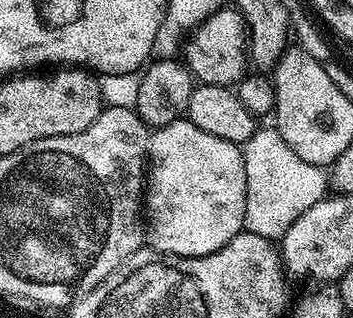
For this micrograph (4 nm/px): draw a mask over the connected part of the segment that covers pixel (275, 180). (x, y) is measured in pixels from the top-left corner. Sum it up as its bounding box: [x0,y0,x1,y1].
[242,127,328,242]

